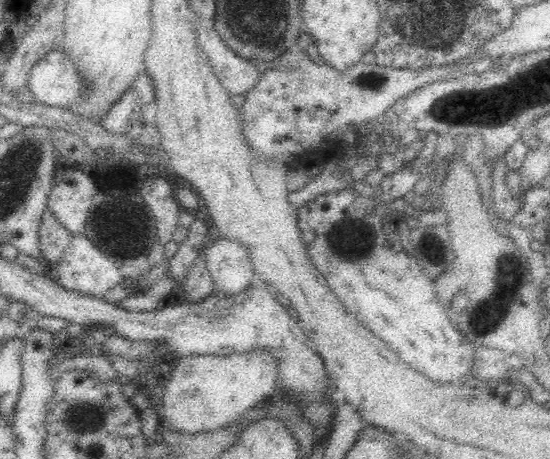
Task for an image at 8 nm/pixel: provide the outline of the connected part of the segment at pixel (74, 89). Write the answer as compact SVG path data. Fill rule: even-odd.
M58 50L51 51L43 56L29 71L25 96L37 102L50 106L68 109L79 98L84 98L84 83L77 73L76 67L67 57L67 54Z

